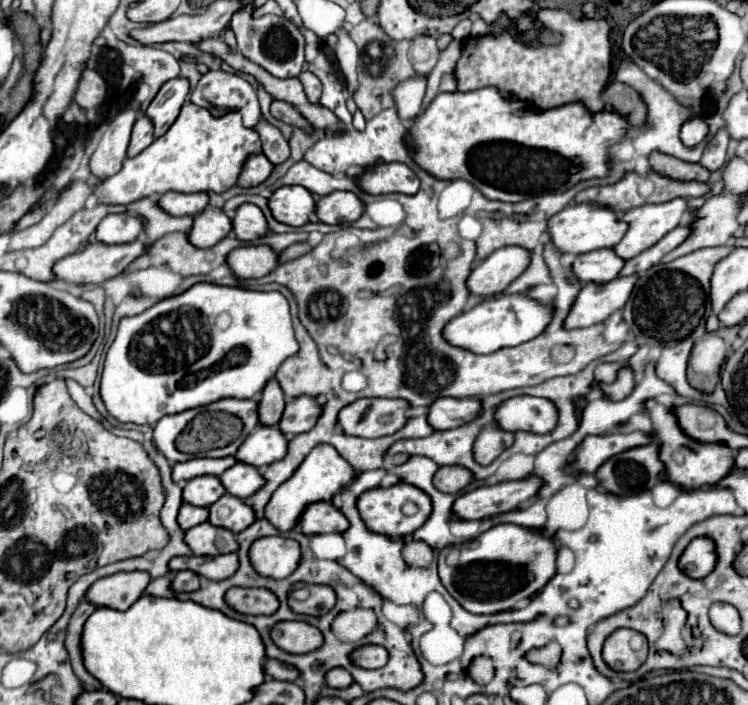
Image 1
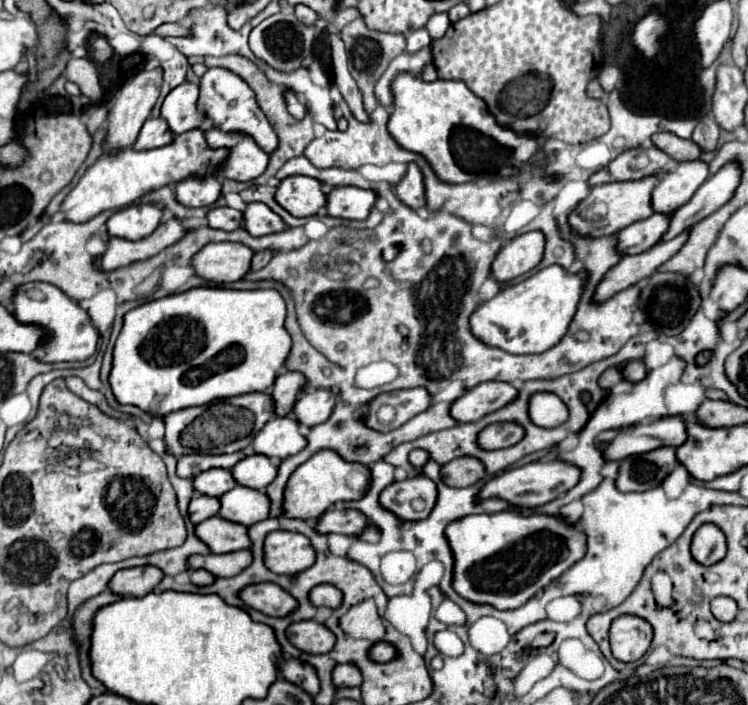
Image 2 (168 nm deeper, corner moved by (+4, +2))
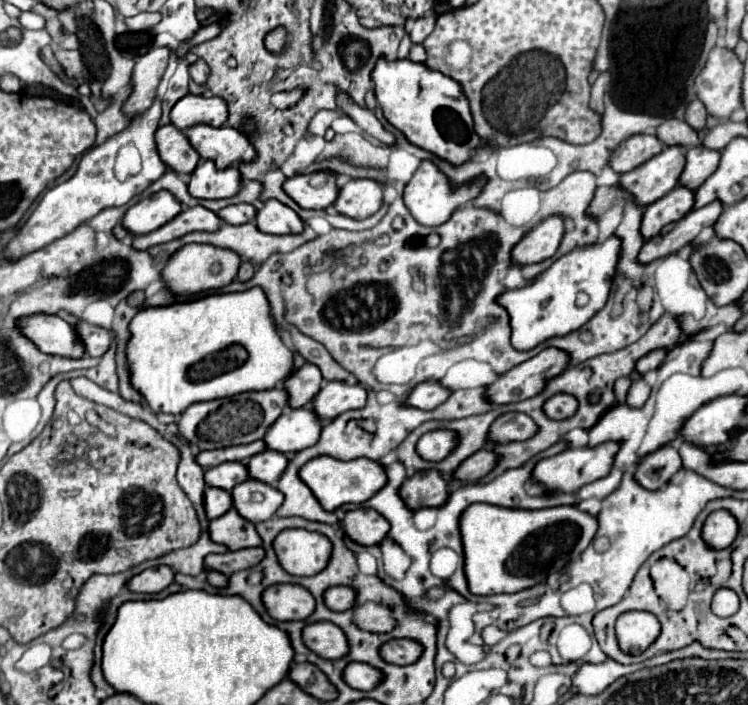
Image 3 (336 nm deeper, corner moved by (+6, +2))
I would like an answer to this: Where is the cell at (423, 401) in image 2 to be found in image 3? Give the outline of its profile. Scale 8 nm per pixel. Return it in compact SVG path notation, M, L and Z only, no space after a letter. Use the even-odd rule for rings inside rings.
M422 382L408 394L406 406L420 408L420 410L434 410L450 396L450 390L438 382Z

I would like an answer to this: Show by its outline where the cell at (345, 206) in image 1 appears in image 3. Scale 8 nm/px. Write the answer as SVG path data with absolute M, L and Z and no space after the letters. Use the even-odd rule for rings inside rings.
M350 180L340 188L334 208L354 220L372 216L382 206L382 184L376 180Z

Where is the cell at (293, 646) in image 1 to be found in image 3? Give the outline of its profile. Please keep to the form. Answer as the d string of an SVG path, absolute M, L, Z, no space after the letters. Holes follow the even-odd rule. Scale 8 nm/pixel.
M314 622L304 626L302 640L306 648L328 660L342 658L348 652L348 642L344 632L332 622Z

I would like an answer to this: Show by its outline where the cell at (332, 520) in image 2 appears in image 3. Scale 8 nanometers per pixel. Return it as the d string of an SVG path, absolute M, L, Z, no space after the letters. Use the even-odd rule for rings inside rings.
M358 508L346 512L342 520L342 528L354 542L362 546L380 544L380 540L388 534L390 524L382 514L378 514L372 508Z

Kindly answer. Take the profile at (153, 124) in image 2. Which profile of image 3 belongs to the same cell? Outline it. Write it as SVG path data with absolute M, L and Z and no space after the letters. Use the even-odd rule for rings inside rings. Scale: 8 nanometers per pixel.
M166 124L160 126L154 134L156 138L156 148L160 158L176 172L184 172L190 174L196 164L198 164L198 152L192 148L192 144L188 142L188 138L174 128L174 124Z

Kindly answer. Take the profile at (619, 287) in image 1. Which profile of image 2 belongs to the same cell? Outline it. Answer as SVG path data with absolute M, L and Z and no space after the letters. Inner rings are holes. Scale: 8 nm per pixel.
M684 230L682 234L678 234L672 240L660 240L656 246L652 246L646 252L640 252L634 256L626 254L614 268L608 270L604 280L598 284L594 300L604 302L610 296L614 296L616 292L648 278L652 272L658 270L660 264L670 260L684 246L684 242L688 240L688 232L690 230Z

